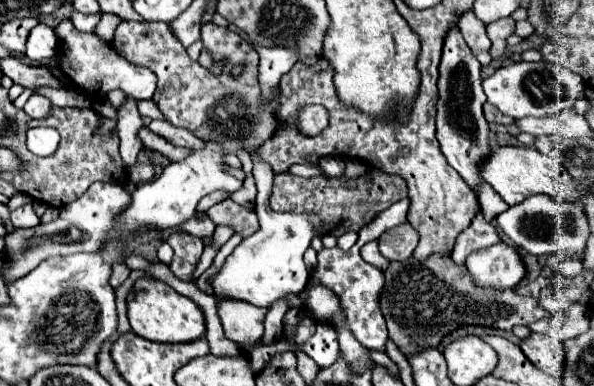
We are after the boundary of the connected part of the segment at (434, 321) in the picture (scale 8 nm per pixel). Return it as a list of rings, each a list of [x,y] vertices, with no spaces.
[[[434,253],[428,257],[428,261],[424,259],[422,263],[416,261],[414,257],[406,259],[404,263],[390,261],[388,269],[384,271],[384,289],[380,293],[380,311],[386,319],[390,339],[396,343],[396,347],[402,351],[402,355],[406,359],[410,359],[412,355],[416,355],[424,349],[438,347],[440,341],[448,333],[456,331],[458,327],[482,325],[482,327],[512,331],[512,327],[516,327],[516,325],[530,325],[544,317],[544,309],[538,305],[538,301],[534,297],[518,295],[514,289],[478,287],[472,281],[466,265],[456,265],[450,255],[442,255],[442,253]]]

